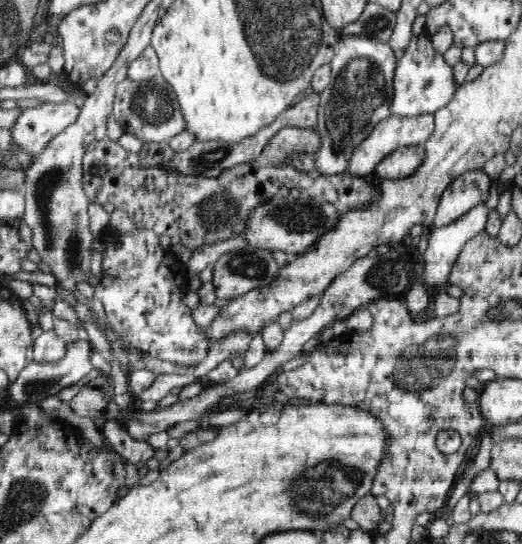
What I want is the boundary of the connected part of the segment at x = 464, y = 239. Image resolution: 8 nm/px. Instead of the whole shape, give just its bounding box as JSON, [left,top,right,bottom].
[423,203,489,291]

